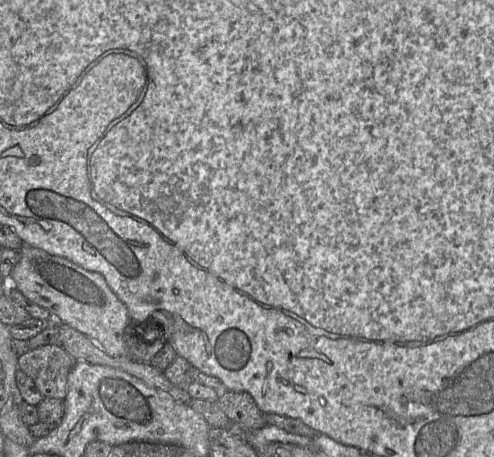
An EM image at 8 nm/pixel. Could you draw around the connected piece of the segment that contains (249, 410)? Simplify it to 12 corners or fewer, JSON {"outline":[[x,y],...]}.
{"outline":[[225,391],[217,404],[231,422],[247,431],[267,425],[248,392]]}

